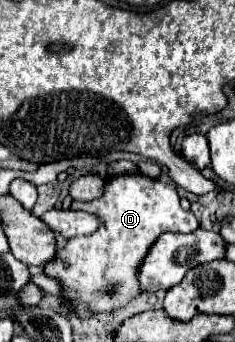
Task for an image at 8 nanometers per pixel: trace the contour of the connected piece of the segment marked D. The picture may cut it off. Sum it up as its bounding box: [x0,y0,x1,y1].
[45,173,199,317]

